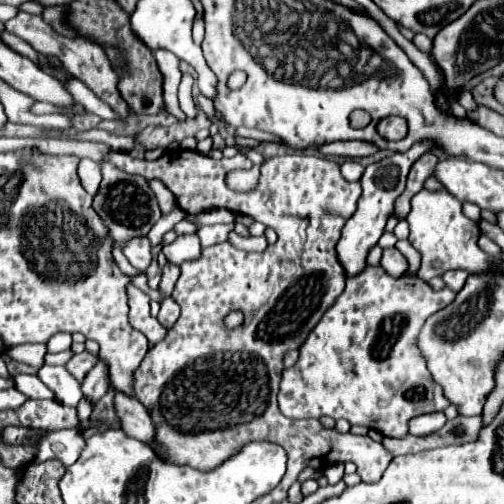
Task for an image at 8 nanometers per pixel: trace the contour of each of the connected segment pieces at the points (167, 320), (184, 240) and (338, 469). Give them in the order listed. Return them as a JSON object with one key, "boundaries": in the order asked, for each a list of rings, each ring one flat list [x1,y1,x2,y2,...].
{"boundaries":[[[165,298,161,302,161,310,159,310,159,316,157,318,161,320,163,326,171,328,177,322,177,302,173,298]],[[179,236,175,242,163,246,163,254,167,258,169,264,181,266,183,262,191,262,193,258,201,256,201,246,199,246,199,238,193,236]],[[337,462,337,464,331,464,327,470,325,470,325,476,327,476,327,480,329,480,329,484,337,484,341,478,343,478,343,462]]]}

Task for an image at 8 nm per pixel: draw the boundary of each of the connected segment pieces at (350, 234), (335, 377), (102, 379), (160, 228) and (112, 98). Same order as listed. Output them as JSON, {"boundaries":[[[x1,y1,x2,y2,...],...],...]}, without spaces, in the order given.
{"boundaries":[[[419,142,415,146,411,146,407,152,395,152,387,158,383,158,381,162,375,162,371,166,365,168,363,176,361,176,361,198,357,202,357,210,355,214,347,220,347,224,343,226,341,230,341,238,337,242,337,256,339,256,339,262,341,266,345,268,347,276,353,276,353,274,359,274,363,270,365,264,365,258,367,258,367,252,377,244,377,240,381,238,383,234,383,228,385,228,385,222,389,218,389,212,393,210,393,202,395,198,403,192,405,188,405,180,407,180,407,174,409,174,409,168,413,166,413,162,425,154,427,150,431,150,433,144,429,142]],[[367,266,359,276,347,278,345,292,311,330,311,334,299,348,297,362,291,368,283,370,279,388,281,412,291,419,320,419,323,416,345,418,349,424,373,428,383,436,403,438,409,432,407,422,411,418,435,412,435,382,413,342,423,322,453,300,455,292,449,288,433,290,417,276,393,278,385,274,381,266]],[[99,360,99,364,85,376,83,384,81,384,81,392,83,396,95,406,99,402,99,398,103,398,109,390,109,378,107,378,107,368,105,364]],[[177,208,177,210,173,210,173,214,167,214,167,216,163,216,153,228,151,228,151,232,147,234,147,238,151,240,151,246,157,246,157,244,161,244,161,240,163,240,163,236,169,232,169,230,173,230,173,226,177,224,177,222,181,222,185,218,185,212,181,210,181,208]],[[19,12,15,18,7,20,5,22,5,30,23,38,25,42,29,42,37,52,45,54,45,56,53,56,61,62,61,66,73,74,75,78,79,78,87,88,91,88,95,92,95,96,99,100,103,100,105,104,109,104,117,114,119,114,119,122,123,122,126,118,129,118,130,110,129,106,117,92,117,74,113,72,111,68,111,62,107,58,107,54,95,44,83,40,83,38,67,38,63,34,55,34,55,30,41,18,41,16,35,16,35,14,27,14,27,12]]]}

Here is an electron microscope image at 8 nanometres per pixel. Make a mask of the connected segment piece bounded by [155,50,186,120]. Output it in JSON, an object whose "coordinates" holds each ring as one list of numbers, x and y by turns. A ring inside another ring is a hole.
{"coordinates":[[159,52,155,56,159,72,163,76,163,112,176,116,179,120,185,119,186,115,179,108,178,88,181,82,181,70,179,70,179,58,175,58,171,52]]}

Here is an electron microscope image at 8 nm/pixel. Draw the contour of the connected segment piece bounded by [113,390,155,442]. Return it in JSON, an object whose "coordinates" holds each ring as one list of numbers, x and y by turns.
{"coordinates":[[115,390,113,406,115,406,115,414,121,420,121,428,125,430,125,434,129,434,141,442,153,440,155,426,151,422,149,412,145,410,145,406,141,406,141,402,137,398]]}

